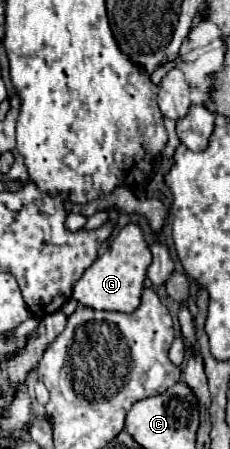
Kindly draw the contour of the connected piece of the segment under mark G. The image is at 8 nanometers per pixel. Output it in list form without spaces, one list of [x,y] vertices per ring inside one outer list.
[[[128,223],[120,229],[120,233],[112,239],[112,249],[100,255],[90,269],[86,269],[84,277],[74,285],[72,297],[92,309],[106,309],[106,311],[122,311],[132,313],[140,305],[140,295],[144,289],[146,269],[152,263],[150,247],[144,239],[144,231],[138,223]]]

